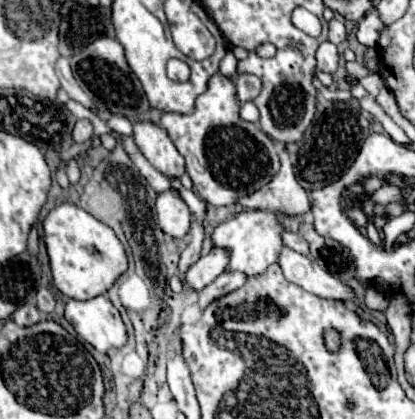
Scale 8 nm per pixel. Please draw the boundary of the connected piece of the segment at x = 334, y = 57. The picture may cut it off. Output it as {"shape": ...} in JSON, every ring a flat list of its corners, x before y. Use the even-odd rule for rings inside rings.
{"shape":[[326,41,316,51,316,61,318,61,316,69,324,71,324,73,334,73,338,69,338,59,340,59,338,57,338,47,332,45,330,41]]}

